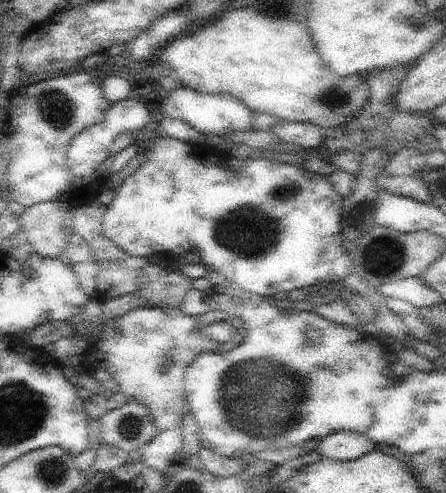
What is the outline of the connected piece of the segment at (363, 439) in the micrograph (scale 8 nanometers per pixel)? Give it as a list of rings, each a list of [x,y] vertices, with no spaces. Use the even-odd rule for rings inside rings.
[[[340,430],[323,438],[316,450],[323,457],[351,461],[366,456],[374,450],[374,446],[375,442],[372,442],[366,434],[358,434],[352,430]]]

